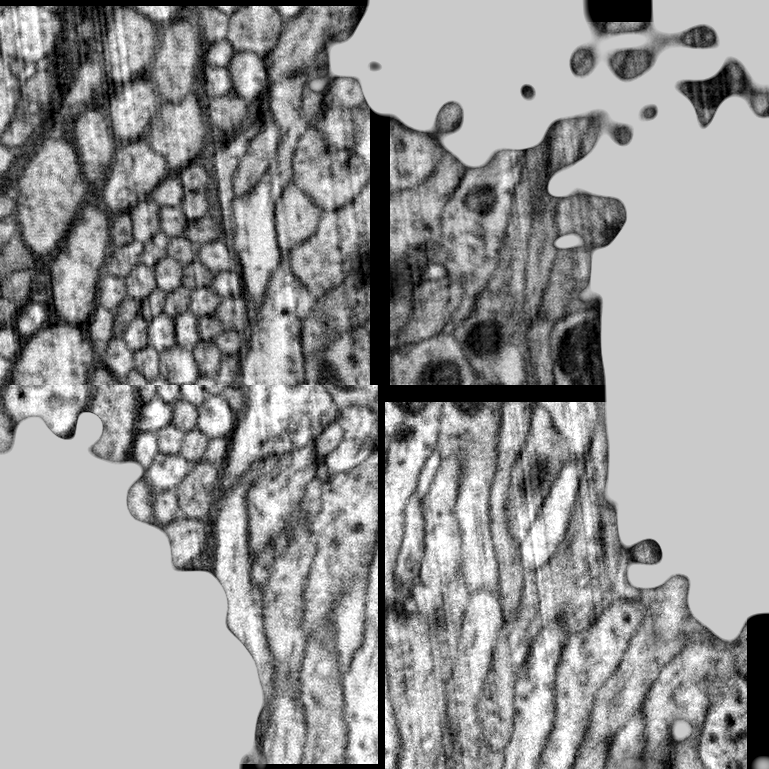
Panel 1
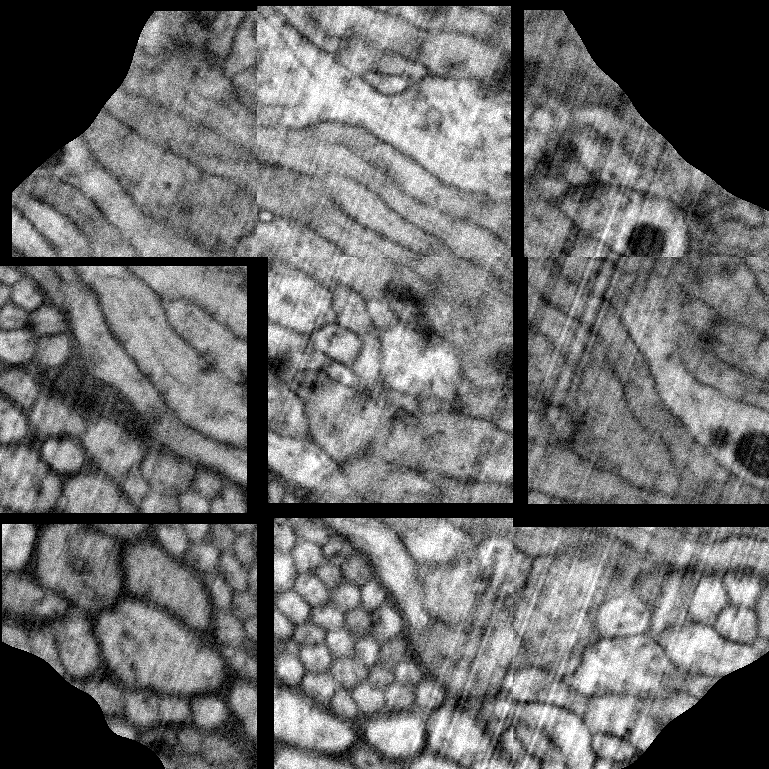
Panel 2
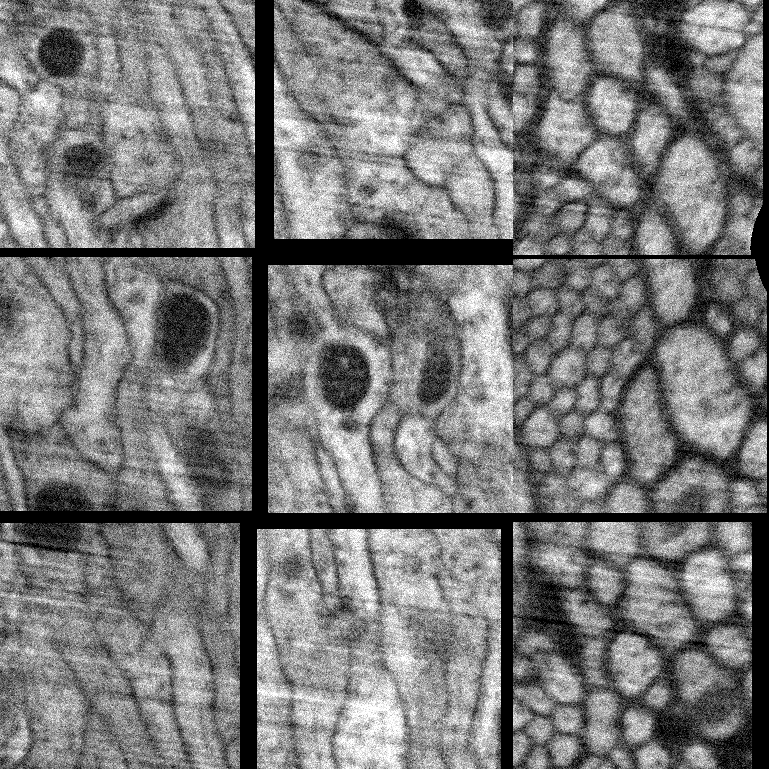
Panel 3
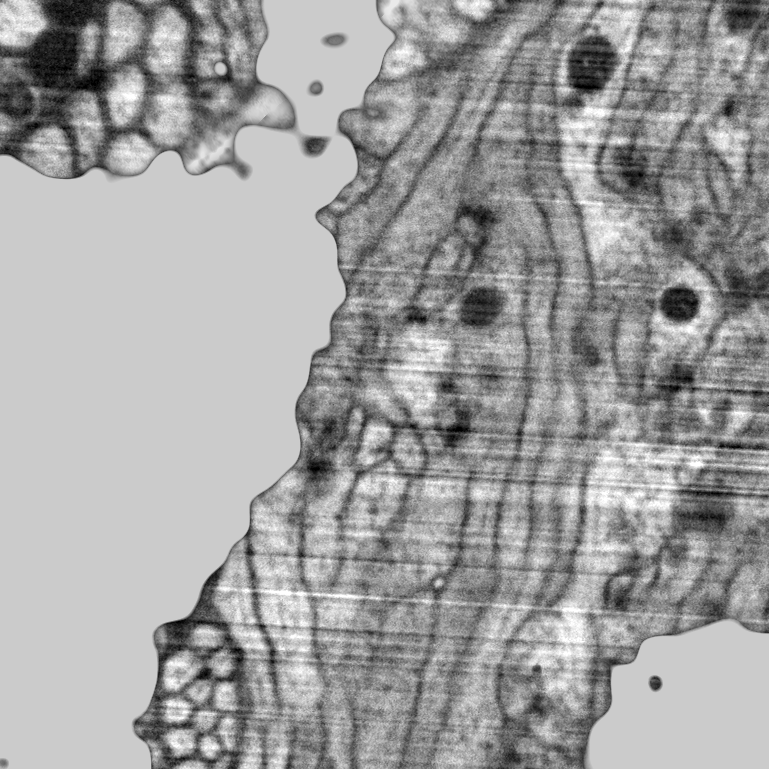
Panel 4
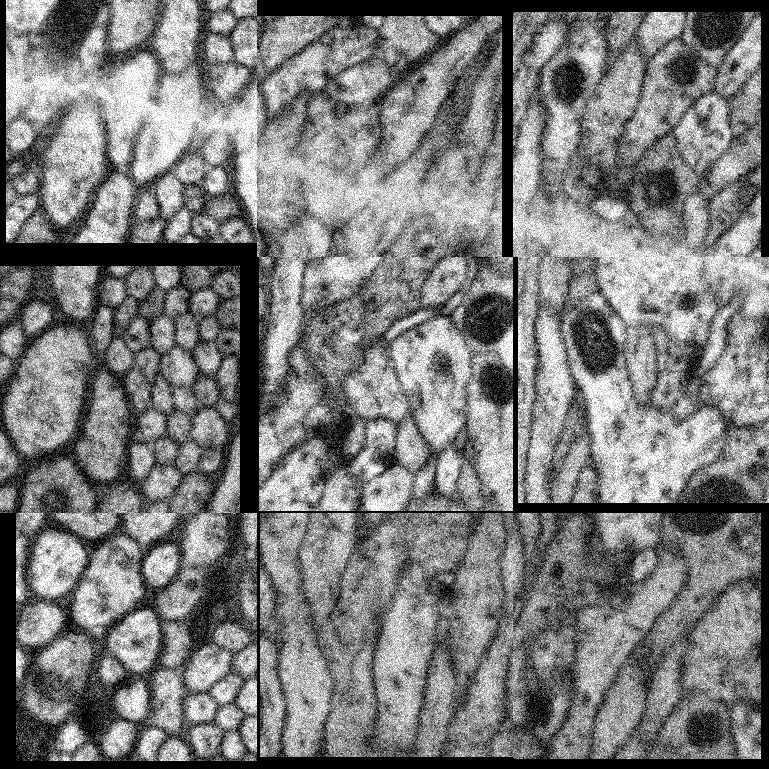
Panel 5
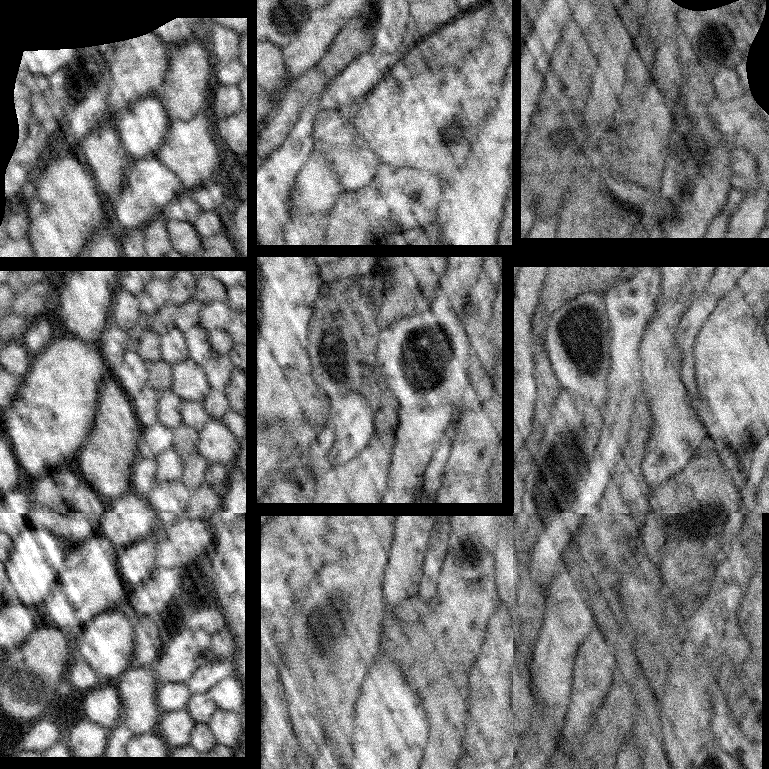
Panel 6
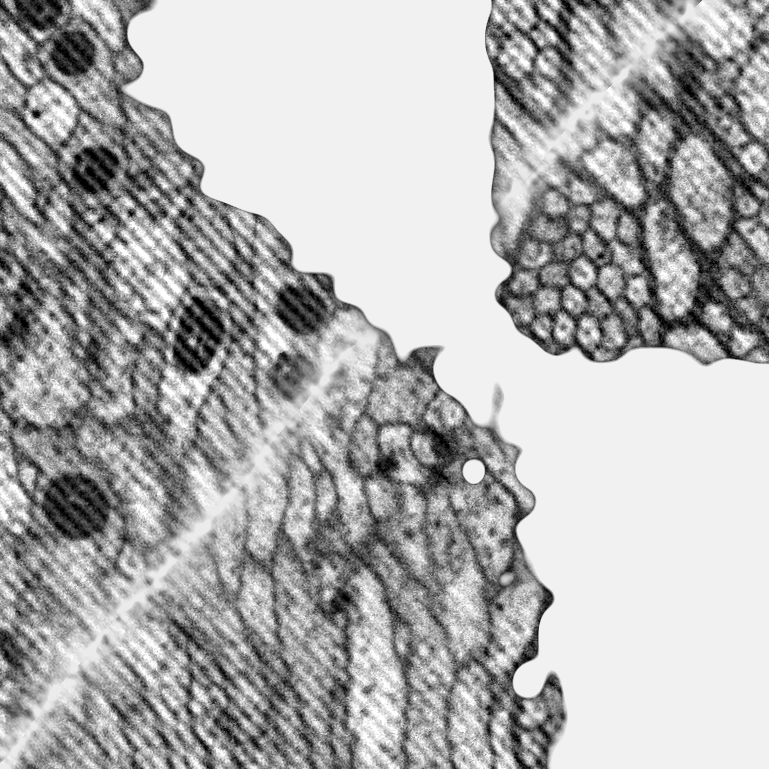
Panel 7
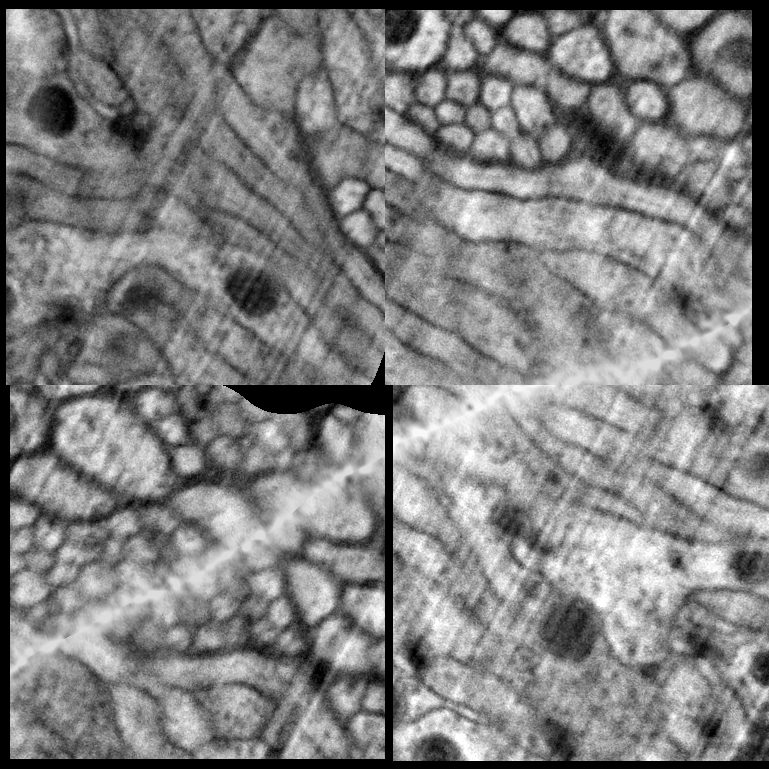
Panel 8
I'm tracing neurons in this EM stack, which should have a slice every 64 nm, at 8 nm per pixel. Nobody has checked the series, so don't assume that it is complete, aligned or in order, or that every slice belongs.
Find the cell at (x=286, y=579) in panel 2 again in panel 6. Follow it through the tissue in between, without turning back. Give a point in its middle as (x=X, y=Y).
(x=192, y=383)

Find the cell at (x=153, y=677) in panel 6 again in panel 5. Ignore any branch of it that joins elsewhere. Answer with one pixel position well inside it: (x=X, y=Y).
(x=167, y=691)

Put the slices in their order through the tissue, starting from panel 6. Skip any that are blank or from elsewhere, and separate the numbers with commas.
6, 3, 1, 7, 5, 8, 4, 2

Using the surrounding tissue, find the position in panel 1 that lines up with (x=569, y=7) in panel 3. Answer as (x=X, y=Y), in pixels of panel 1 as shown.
(x=178, y=15)

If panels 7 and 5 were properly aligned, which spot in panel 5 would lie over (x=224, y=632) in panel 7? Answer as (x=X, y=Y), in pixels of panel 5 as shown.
(x=540, y=616)

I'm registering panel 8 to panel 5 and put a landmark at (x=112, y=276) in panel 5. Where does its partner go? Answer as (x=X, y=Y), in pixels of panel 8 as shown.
(x=200, y=550)

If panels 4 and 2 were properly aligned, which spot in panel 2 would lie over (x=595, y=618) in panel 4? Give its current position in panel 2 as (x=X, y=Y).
(x=349, y=79)

